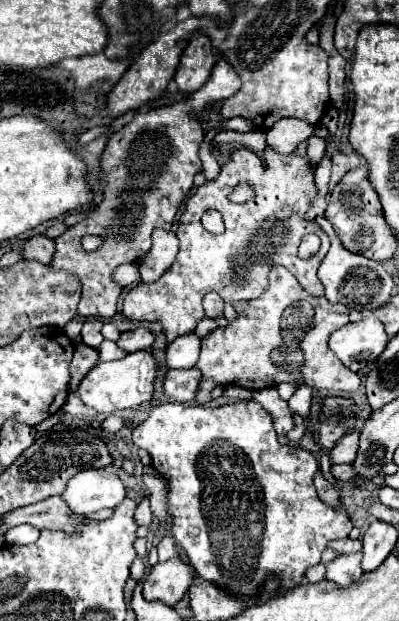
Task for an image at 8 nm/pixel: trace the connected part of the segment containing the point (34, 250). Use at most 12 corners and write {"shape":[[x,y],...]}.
{"shape":[[46,235],[28,239],[24,259],[50,263],[54,239]]}

